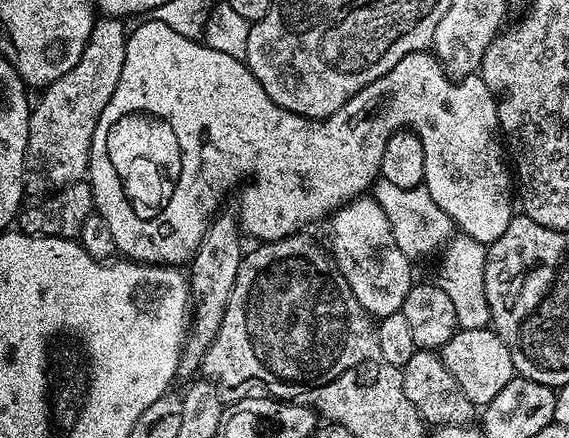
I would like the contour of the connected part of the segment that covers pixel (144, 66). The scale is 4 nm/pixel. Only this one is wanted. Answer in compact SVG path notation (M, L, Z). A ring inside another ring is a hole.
M145 19L142 25L132 26L131 32L125 38L125 58L123 59L123 75L119 75L119 87L115 87L115 95L111 95L111 103L103 107L103 115L99 115L99 123L95 127L95 135L91 139L91 151L89 152L89 172L87 180L93 192L93 208L102 219L107 222L107 227L111 230L111 239L115 243L117 253L122 258L130 261L139 261L143 265L168 265L170 267L181 267L193 257L204 233L208 230L209 222L215 214L222 208L221 196L225 189L232 185L237 185L240 181L245 181L248 177L253 177L253 182L241 193L241 211L239 210L240 228L250 233L253 237L258 237L258 242L278 241L284 237L292 237L300 234L304 225L313 225L316 221L324 222L326 218L337 212L336 207L329 205L329 173L333 173L333 161L361 161L361 165L353 165L357 173L353 177L365 177L365 161L376 161L383 163L383 151L387 151L387 139L391 135L402 131L408 131L416 135L423 143L425 148L425 171L428 180L433 180L431 192L435 203L443 207L443 211L453 220L454 226L464 236L475 239L478 243L488 247L492 241L499 239L503 231L507 231L507 223L515 215L515 193L511 188L511 165L507 160L506 150L503 148L502 138L499 136L499 126L497 124L497 98L487 87L487 83L480 75L470 75L460 79L454 79L445 72L441 62L437 60L432 52L422 51L412 53L387 75L375 79L375 83L367 83L363 91L359 91L339 111L335 111L330 117L324 119L314 119L312 117L300 117L297 113L292 113L286 109L280 109L273 104L273 100L263 91L259 79L249 70L244 60L231 58L222 51L212 50L207 44L200 40L179 35L179 31L171 31L167 23L159 23L152 19ZM269 141L269 157L261 157L261 148Z

